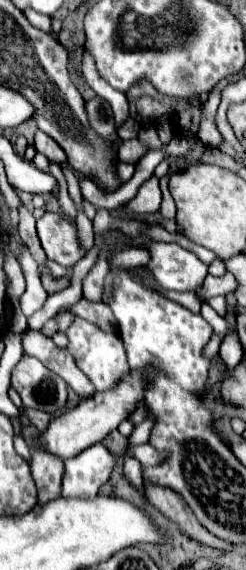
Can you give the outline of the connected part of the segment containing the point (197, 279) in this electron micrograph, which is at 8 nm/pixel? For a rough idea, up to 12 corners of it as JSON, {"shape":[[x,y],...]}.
{"shape":[[152,243],[146,265],[170,291],[198,291],[208,275],[178,243]]}

